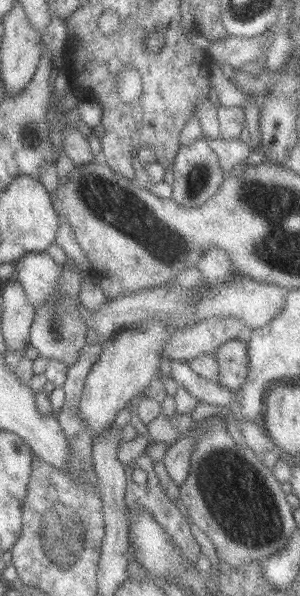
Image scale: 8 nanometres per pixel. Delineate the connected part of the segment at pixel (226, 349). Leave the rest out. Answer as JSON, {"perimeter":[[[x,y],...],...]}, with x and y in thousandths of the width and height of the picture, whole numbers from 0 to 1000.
{"perimeter":[[[813,567],[760,570],[733,577],[710,592],[727,611],[723,644],[790,658],[810,646],[817,628],[827,622],[827,597]]]}

